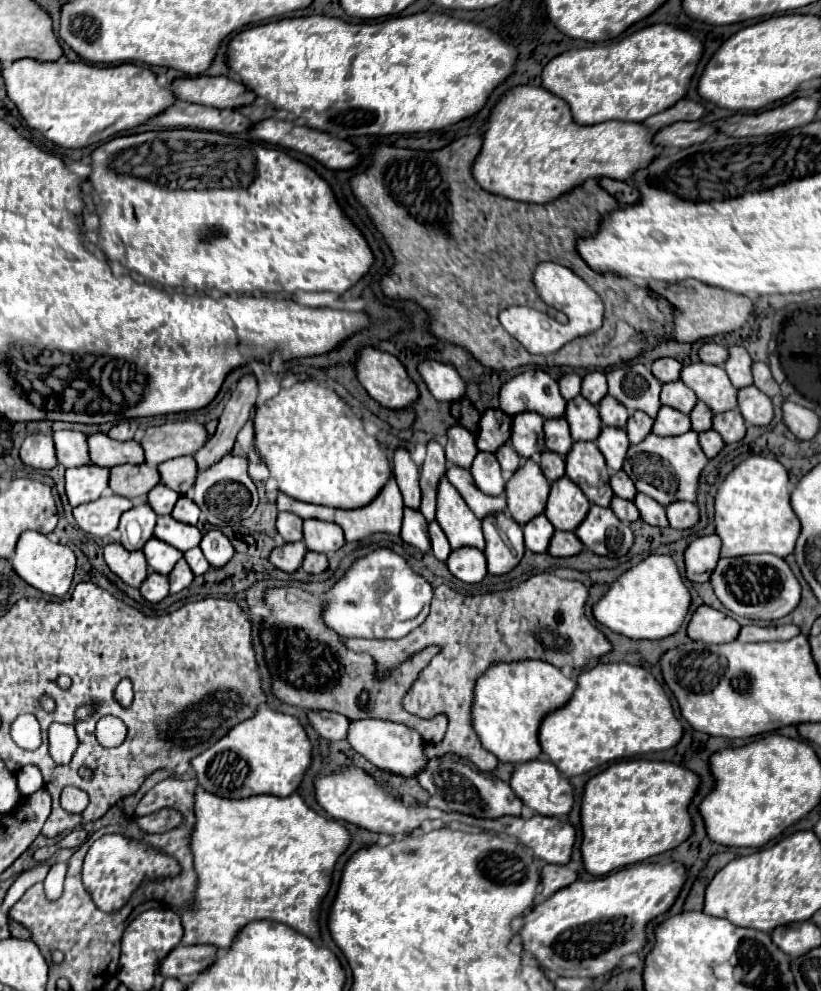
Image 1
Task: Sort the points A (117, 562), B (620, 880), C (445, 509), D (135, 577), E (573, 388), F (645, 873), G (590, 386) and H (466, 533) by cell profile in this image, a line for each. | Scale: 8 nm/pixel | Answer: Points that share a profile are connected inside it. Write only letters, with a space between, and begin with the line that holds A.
A D
B F
C H
E
G

